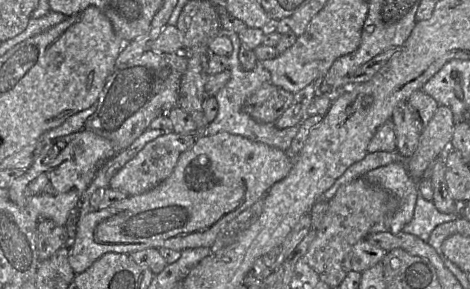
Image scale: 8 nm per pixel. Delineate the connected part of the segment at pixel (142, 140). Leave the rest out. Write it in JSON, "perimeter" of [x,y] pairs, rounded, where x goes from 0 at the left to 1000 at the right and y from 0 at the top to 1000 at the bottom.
{"perimeter":[[[315,443],[268,516],[247,529],[238,547],[230,550],[209,585],[202,612],[187,651],[172,675],[166,702],[168,751],[185,737],[191,723],[191,685],[206,654],[226,654],[232,647],[238,612],[319,488],[351,464],[340,446]]]}

